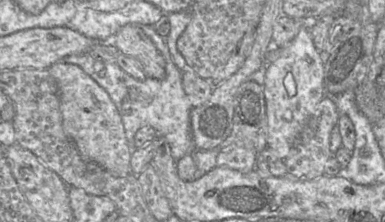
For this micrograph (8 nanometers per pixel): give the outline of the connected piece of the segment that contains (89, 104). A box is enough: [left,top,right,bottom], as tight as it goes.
[49,62,132,177]

